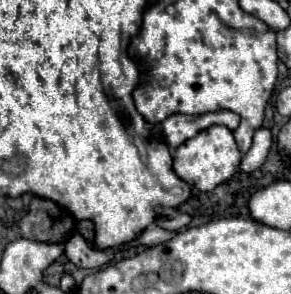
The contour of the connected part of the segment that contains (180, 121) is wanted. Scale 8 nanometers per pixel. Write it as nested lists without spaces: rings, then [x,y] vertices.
[[[230,110],[206,112],[200,116],[174,114],[174,116],[168,116],[164,122],[160,122],[158,128],[162,128],[162,136],[166,136],[166,144],[170,144],[170,148],[174,150],[182,142],[186,142],[188,138],[198,134],[200,130],[206,130],[214,124],[224,124],[230,130],[236,130],[236,126],[240,124],[240,116],[236,112],[230,112]]]

